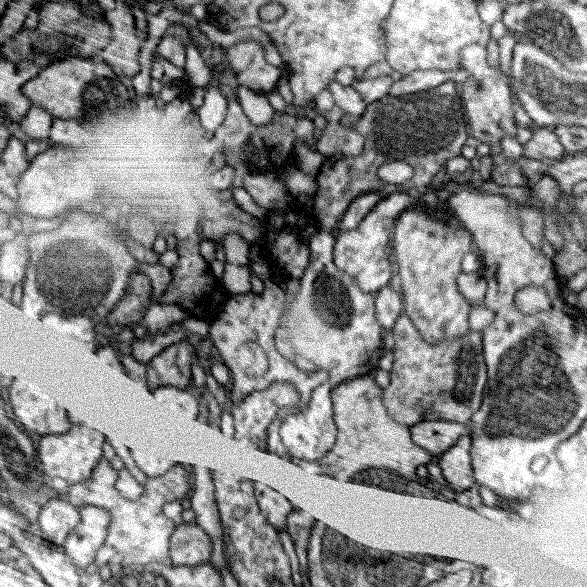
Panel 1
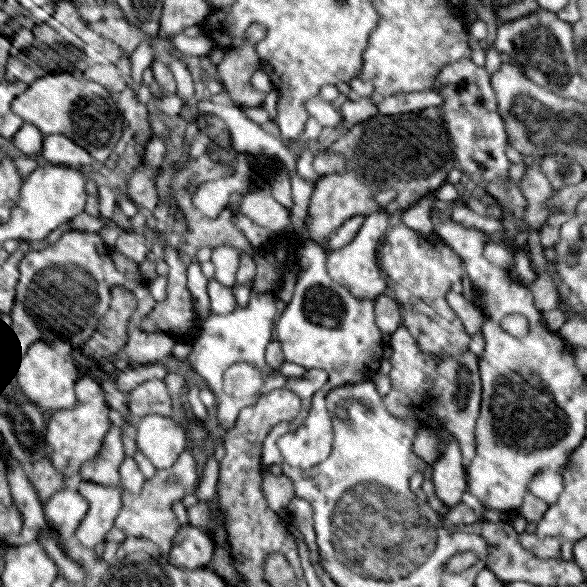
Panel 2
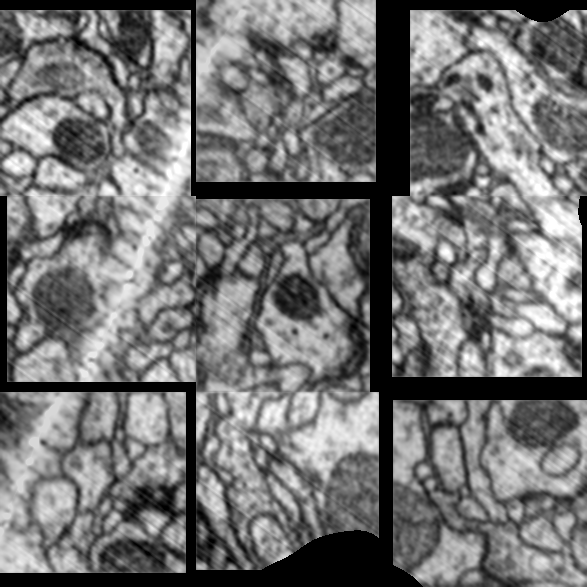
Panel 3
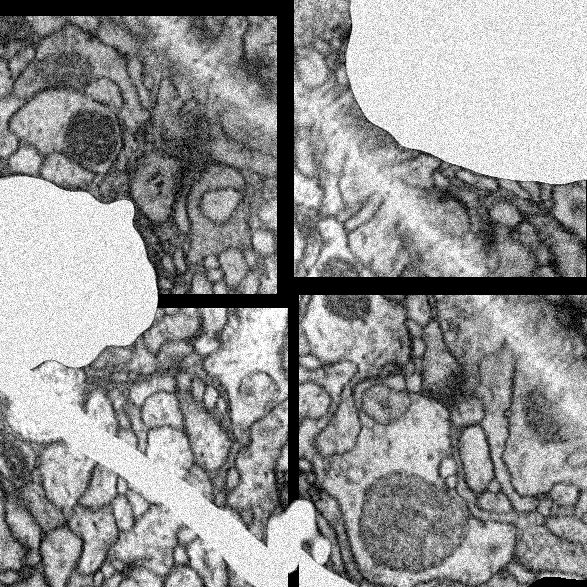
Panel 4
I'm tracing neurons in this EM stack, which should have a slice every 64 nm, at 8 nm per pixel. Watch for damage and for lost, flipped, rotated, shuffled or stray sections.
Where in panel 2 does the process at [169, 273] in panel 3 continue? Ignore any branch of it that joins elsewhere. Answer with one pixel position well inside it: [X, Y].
[158, 288]

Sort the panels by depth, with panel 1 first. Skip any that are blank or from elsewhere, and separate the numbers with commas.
1, 2, 4, 3

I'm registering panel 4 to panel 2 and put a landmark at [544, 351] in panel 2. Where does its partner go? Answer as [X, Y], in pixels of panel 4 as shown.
[552, 327]

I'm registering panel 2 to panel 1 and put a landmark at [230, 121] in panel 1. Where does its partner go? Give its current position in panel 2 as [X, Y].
[220, 141]

